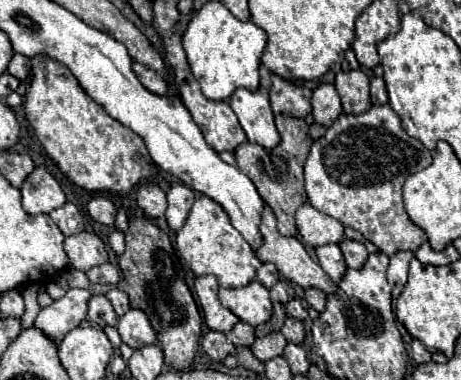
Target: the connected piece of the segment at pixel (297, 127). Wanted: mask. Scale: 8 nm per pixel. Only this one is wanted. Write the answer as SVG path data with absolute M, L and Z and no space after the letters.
M277 115L275 121L279 125L281 145L267 151L269 161L263 161L263 159L257 161L259 169L265 171L269 181L255 181L255 187L259 189L259 195L265 199L265 203L273 209L273 213L277 217L277 223L279 223L281 235L295 237L297 235L295 211L307 201L307 195L305 195L305 189L303 189L303 163L305 163L309 147L311 147L311 137L307 133L307 123L303 119Z

